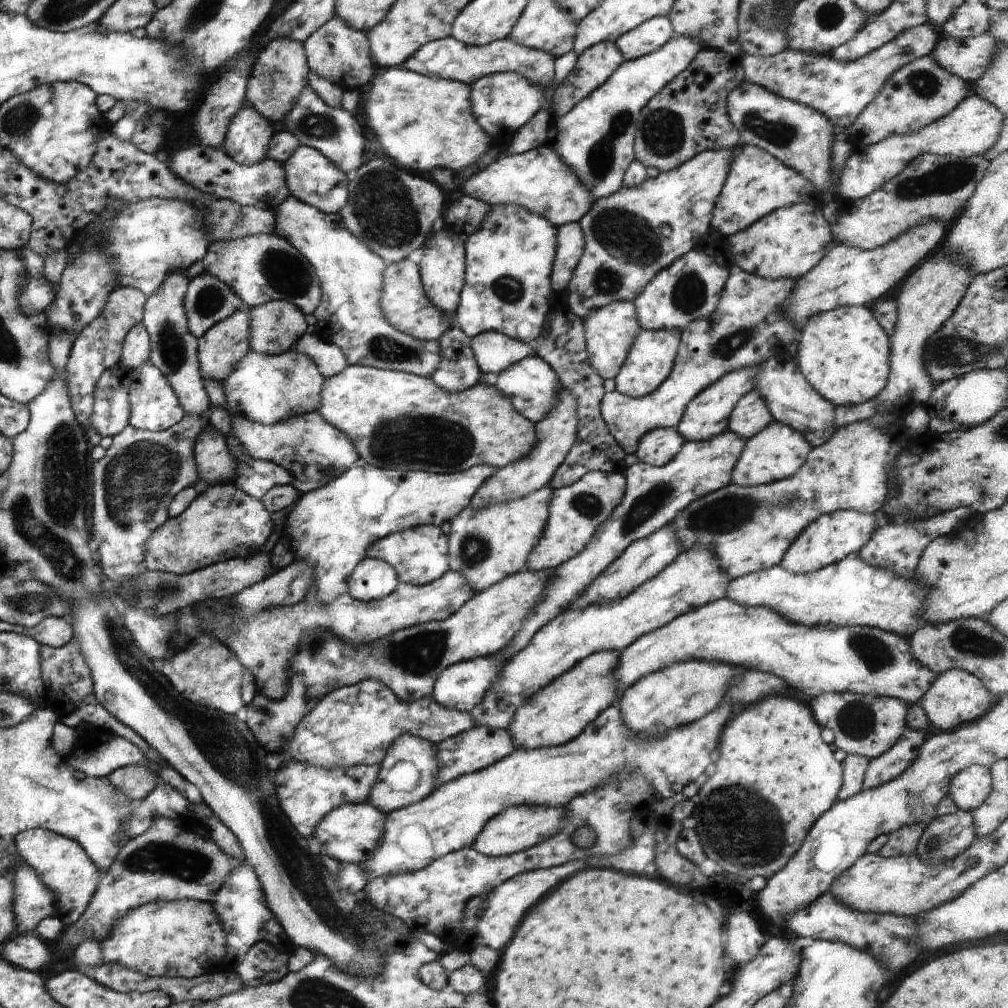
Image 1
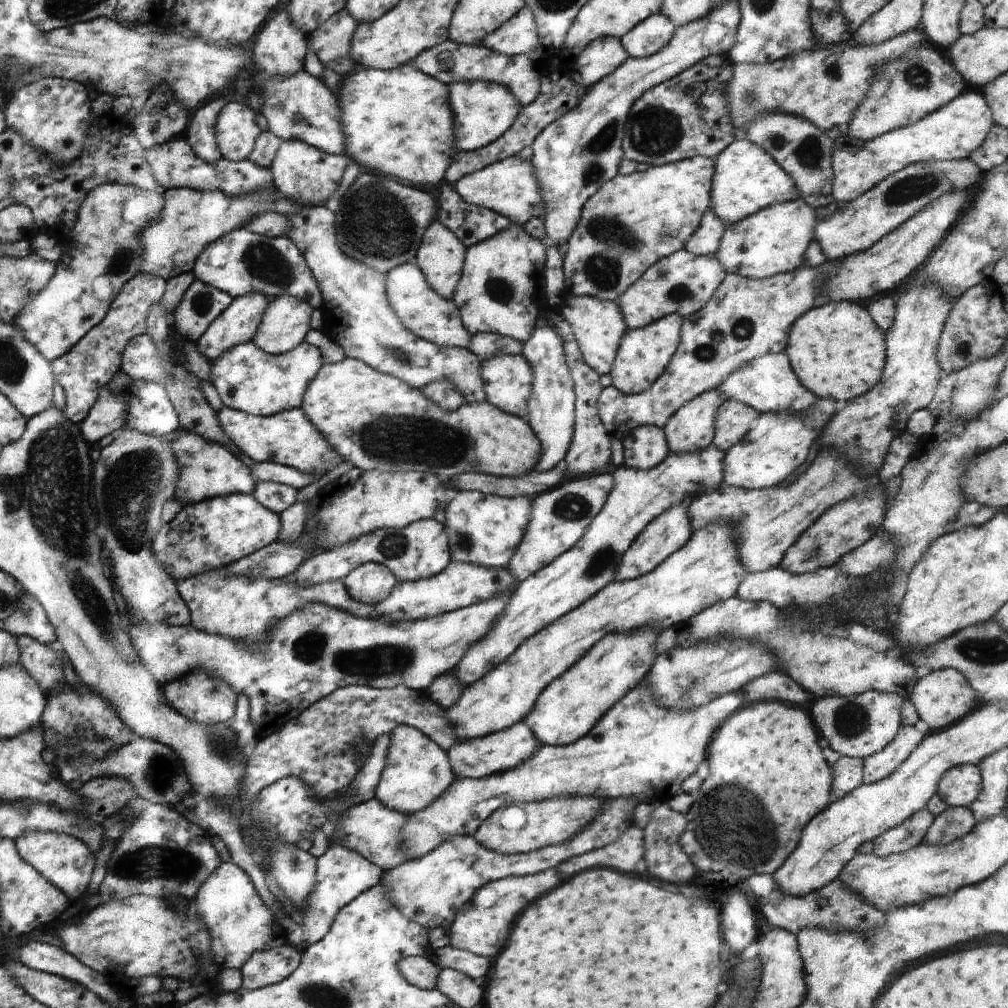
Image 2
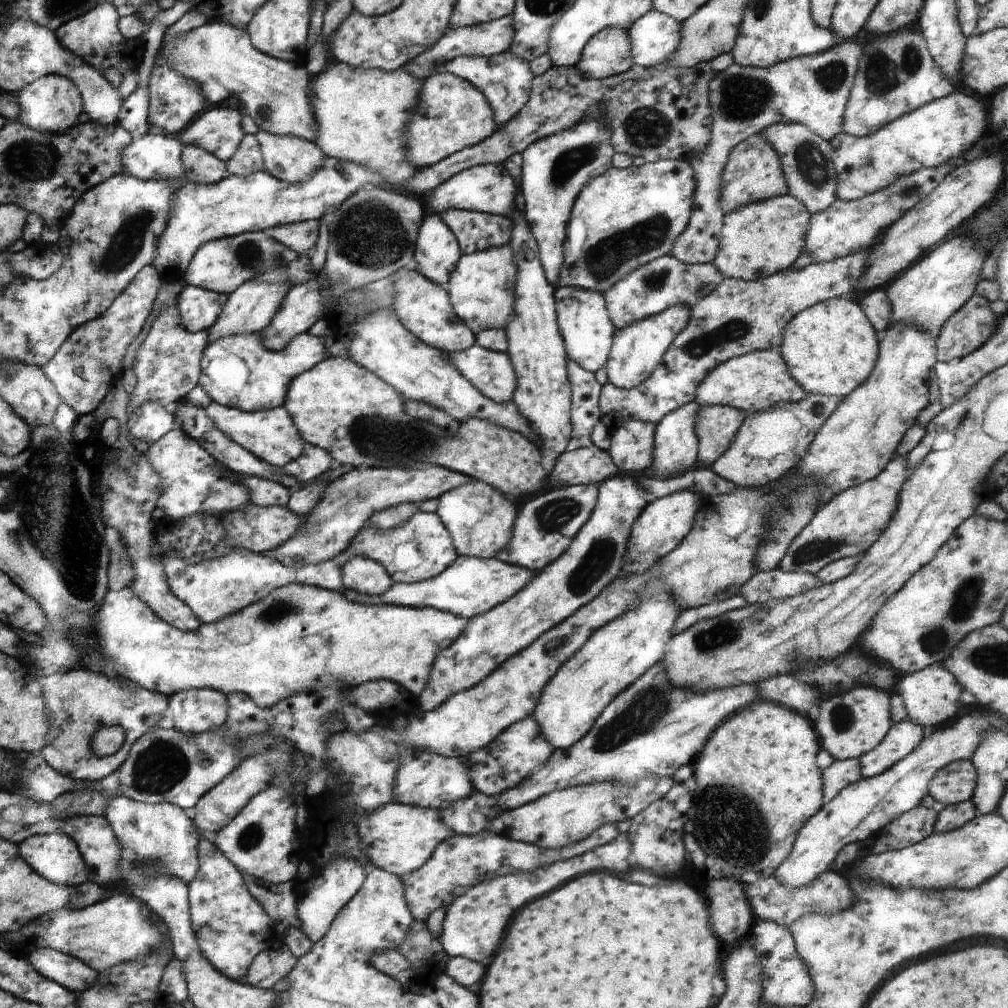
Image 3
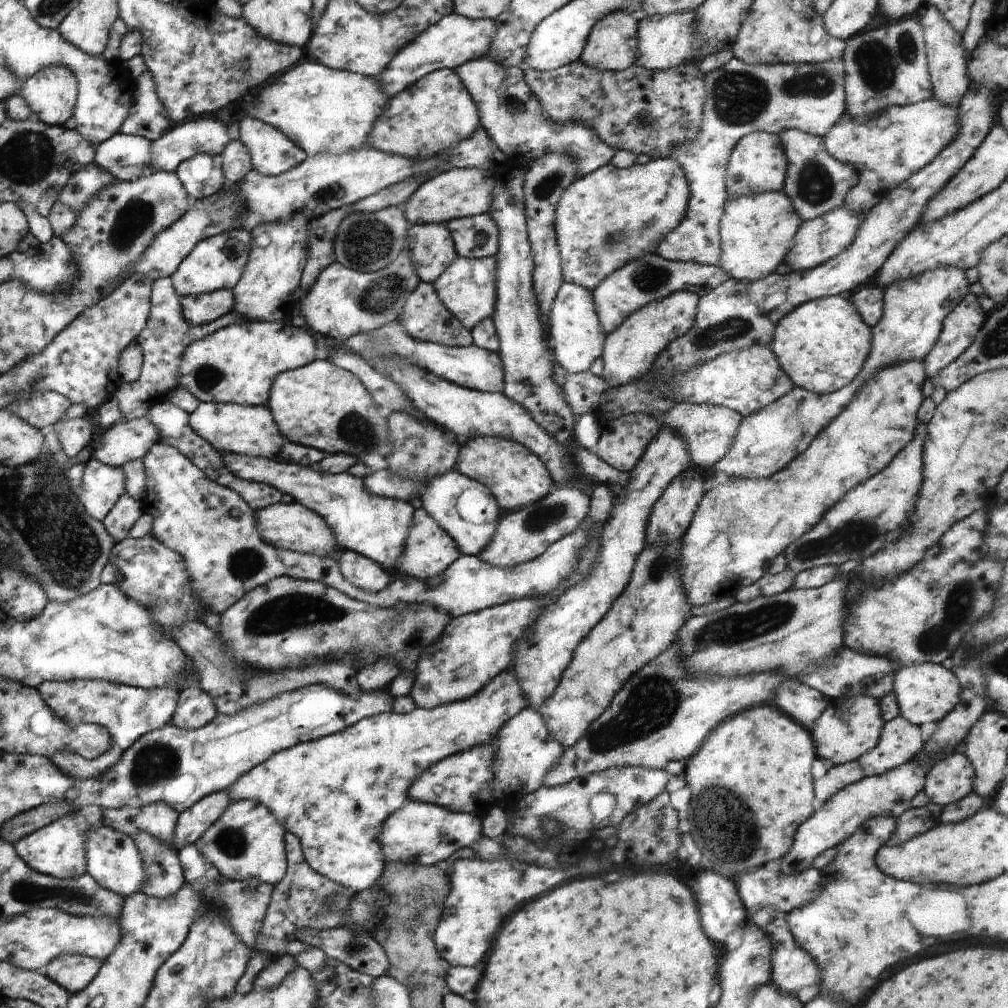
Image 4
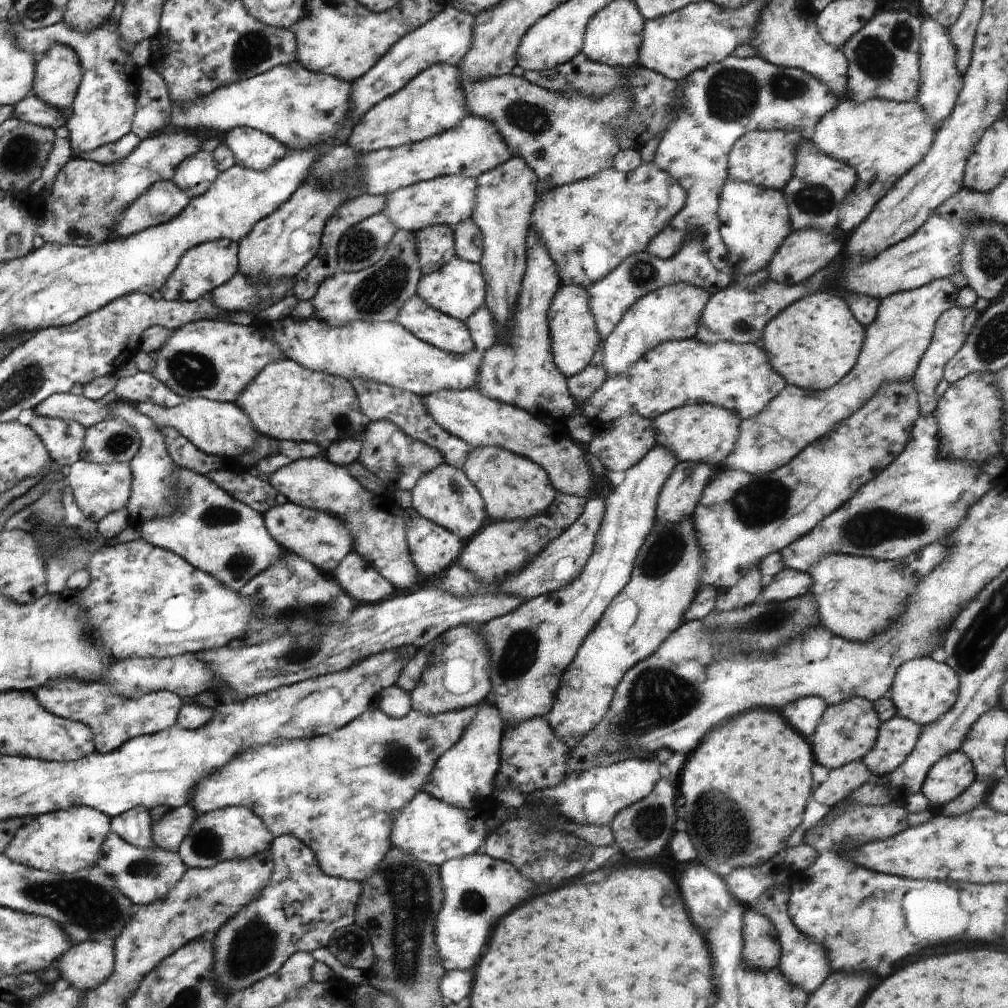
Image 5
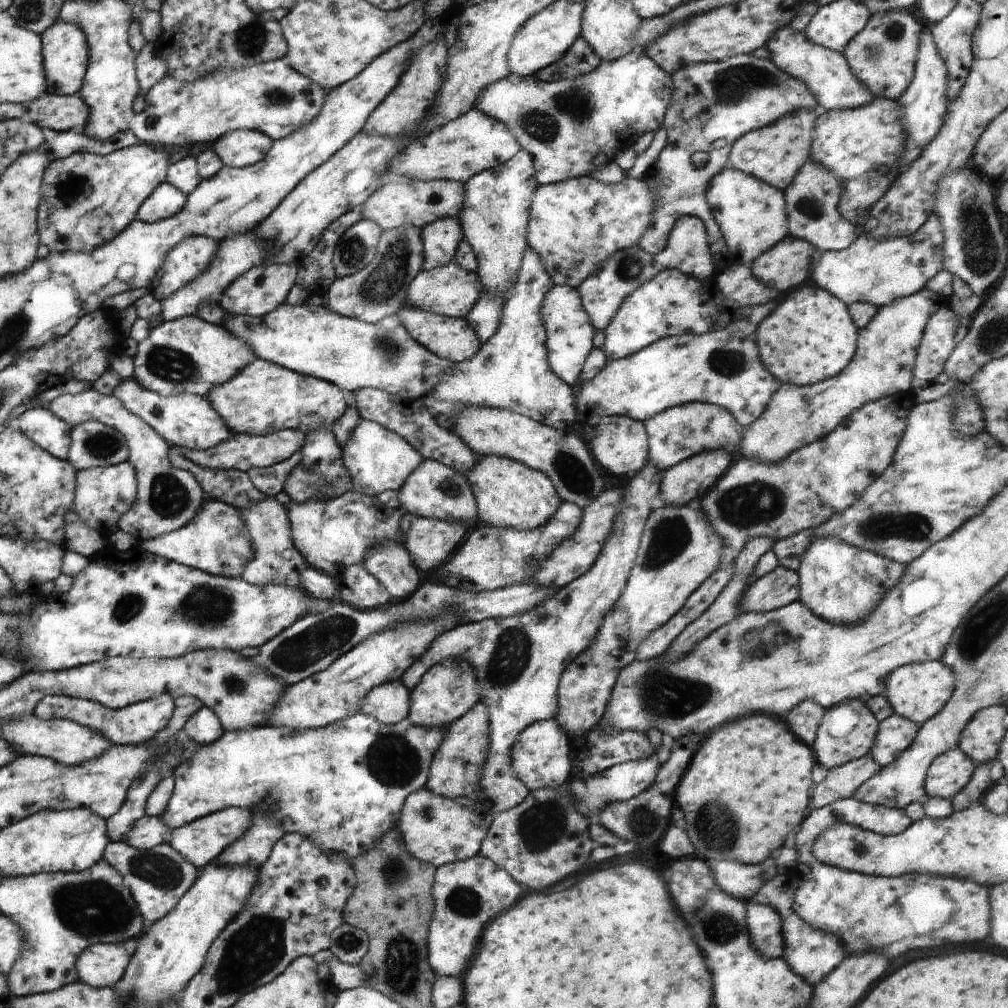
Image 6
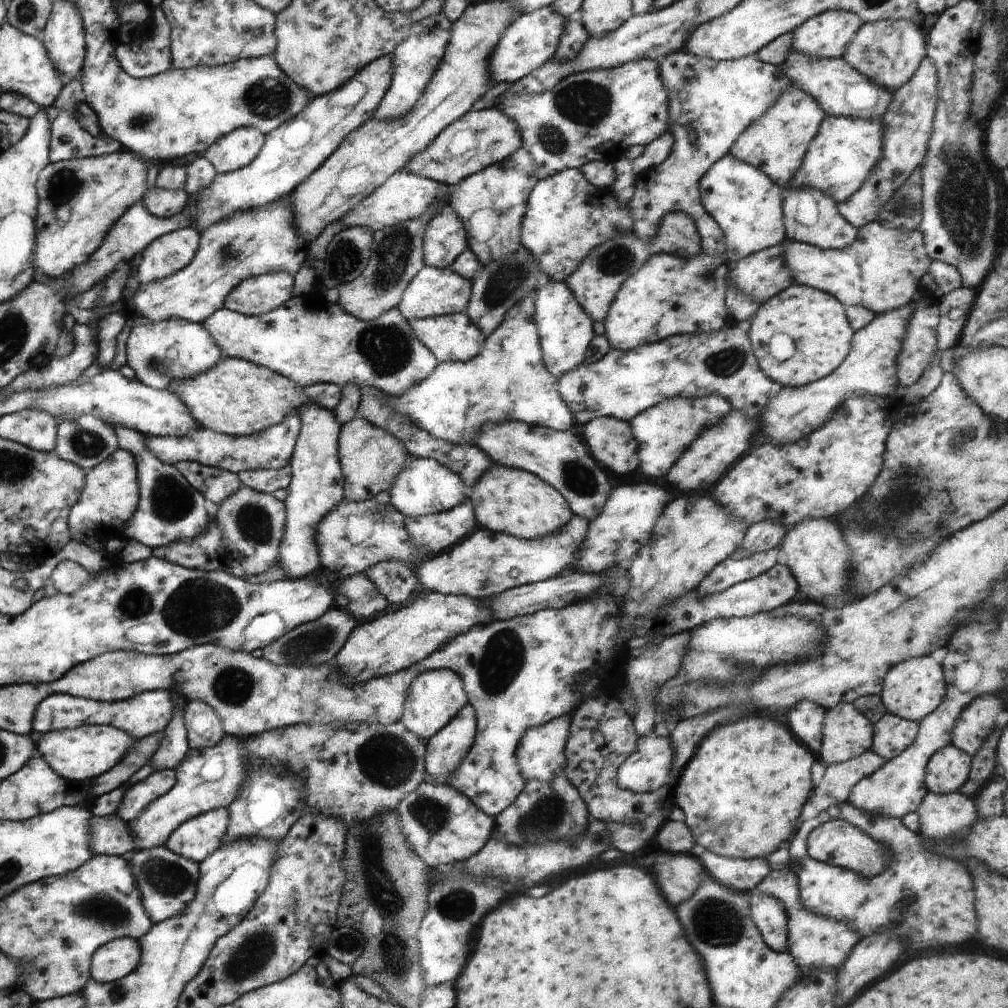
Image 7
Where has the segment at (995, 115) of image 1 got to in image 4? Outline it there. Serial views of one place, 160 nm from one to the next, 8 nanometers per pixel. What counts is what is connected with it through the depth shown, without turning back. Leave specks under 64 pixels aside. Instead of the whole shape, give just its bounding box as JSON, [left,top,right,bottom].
[822,97,959,211]

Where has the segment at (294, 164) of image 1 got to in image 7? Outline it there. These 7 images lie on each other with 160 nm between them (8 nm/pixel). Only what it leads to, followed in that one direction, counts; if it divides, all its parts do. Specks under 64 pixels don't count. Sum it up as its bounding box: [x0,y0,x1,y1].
[205,127,266,173]

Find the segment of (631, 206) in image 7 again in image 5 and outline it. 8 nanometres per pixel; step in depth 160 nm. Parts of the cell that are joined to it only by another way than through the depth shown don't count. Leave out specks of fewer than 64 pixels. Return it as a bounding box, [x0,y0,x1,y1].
[647,57,843,273]

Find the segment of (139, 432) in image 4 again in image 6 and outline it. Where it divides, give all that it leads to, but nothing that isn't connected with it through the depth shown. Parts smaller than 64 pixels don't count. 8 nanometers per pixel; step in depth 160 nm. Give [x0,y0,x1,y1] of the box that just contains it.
[67,420,129,470]

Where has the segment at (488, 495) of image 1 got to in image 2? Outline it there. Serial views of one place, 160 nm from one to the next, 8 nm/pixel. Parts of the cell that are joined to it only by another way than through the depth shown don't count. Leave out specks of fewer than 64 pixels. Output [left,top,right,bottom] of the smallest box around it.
[522,318,575,472]

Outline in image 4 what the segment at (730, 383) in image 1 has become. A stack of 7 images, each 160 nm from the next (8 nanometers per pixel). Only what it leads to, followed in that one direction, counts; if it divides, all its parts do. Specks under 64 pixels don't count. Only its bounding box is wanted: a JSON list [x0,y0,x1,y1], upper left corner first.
[509,427,692,709]

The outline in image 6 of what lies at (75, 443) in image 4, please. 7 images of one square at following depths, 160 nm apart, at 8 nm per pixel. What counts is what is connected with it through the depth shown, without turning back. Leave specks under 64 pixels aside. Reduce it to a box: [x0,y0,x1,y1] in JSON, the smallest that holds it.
[14,408,72,460]

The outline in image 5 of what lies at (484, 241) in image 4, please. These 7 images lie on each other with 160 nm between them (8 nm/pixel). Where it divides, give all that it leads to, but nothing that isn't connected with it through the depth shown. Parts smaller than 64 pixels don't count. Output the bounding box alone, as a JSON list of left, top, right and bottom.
[454,218,484,263]

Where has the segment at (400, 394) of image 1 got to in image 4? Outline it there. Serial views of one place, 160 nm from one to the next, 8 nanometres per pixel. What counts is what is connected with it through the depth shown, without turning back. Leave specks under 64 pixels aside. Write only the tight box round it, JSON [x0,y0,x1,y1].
[266,356,554,513]

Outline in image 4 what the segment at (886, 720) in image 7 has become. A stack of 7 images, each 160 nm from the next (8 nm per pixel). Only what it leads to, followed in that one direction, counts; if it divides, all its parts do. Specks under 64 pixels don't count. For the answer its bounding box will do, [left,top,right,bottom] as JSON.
[858,715,923,777]

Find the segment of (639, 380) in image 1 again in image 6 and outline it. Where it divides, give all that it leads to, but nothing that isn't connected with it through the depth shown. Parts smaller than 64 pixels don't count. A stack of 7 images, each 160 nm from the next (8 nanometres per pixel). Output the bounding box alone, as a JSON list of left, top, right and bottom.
[601,269,723,360]

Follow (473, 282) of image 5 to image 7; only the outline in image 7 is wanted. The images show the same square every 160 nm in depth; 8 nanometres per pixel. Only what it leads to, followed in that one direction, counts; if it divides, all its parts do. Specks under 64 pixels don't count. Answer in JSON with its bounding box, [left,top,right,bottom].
[397,265,472,322]

